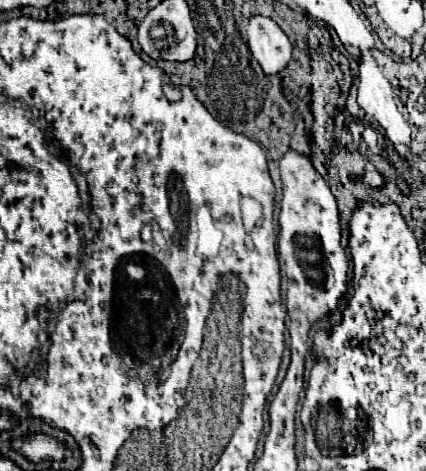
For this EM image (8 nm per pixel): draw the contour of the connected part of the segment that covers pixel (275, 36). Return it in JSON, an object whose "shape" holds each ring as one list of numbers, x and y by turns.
{"shape":[[262,15,250,19,248,47,252,51,252,57,268,75,280,73,292,57,292,43,288,35,270,17]]}

